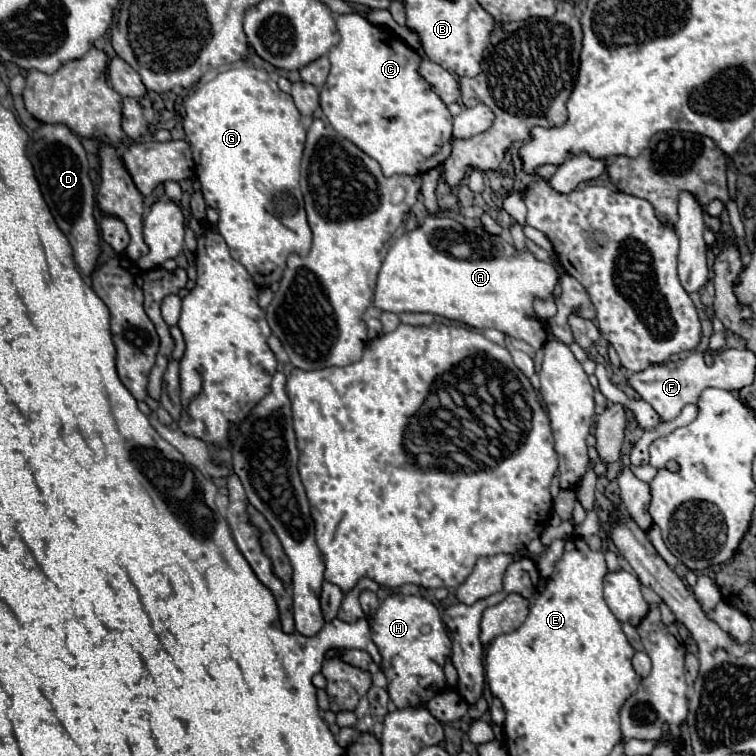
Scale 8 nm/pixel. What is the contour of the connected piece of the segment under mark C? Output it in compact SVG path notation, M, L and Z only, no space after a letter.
M339 15L337 31L341 41L329 51L331 71L327 83L321 89L321 109L333 129L353 141L361 151L373 157L385 177L391 175L423 175L429 169L441 165L451 153L451 113L445 103L435 95L431 85L417 73L421 55L407 47L399 37L387 33L387 29L371 25L361 15Z

